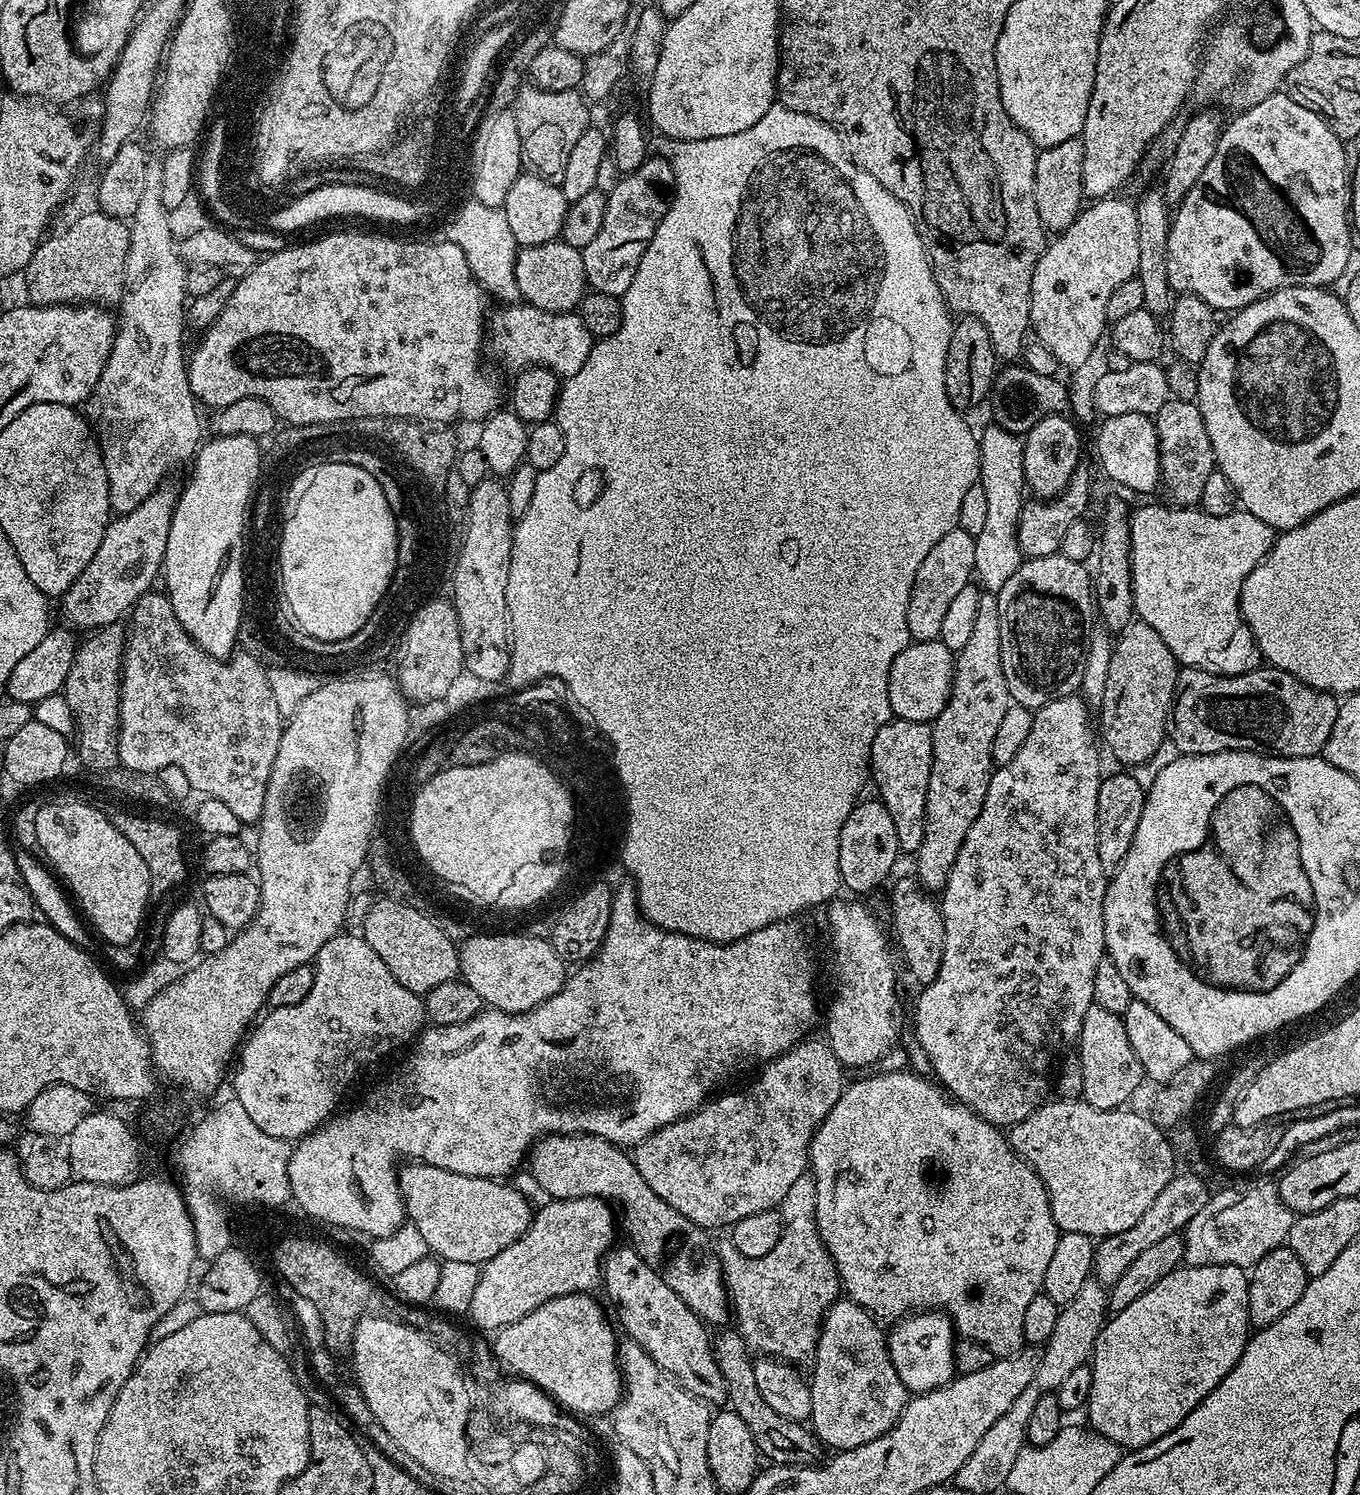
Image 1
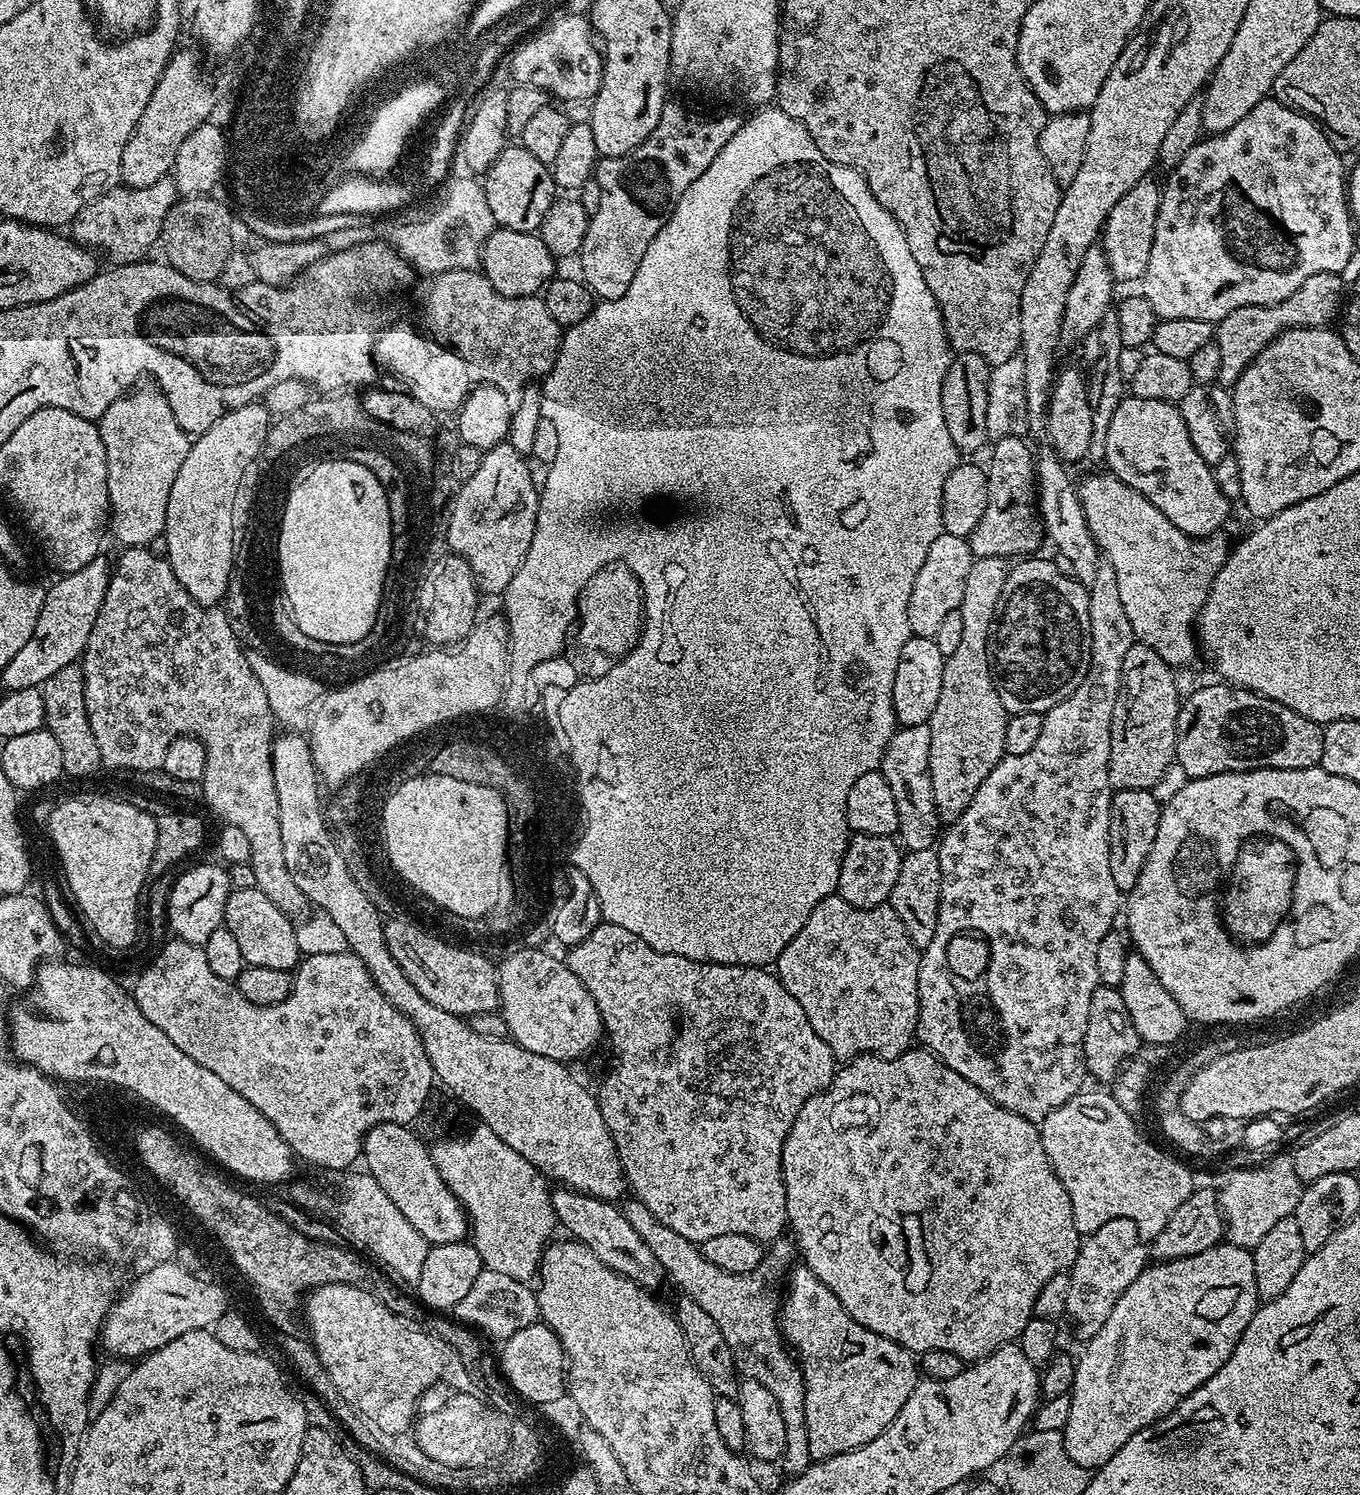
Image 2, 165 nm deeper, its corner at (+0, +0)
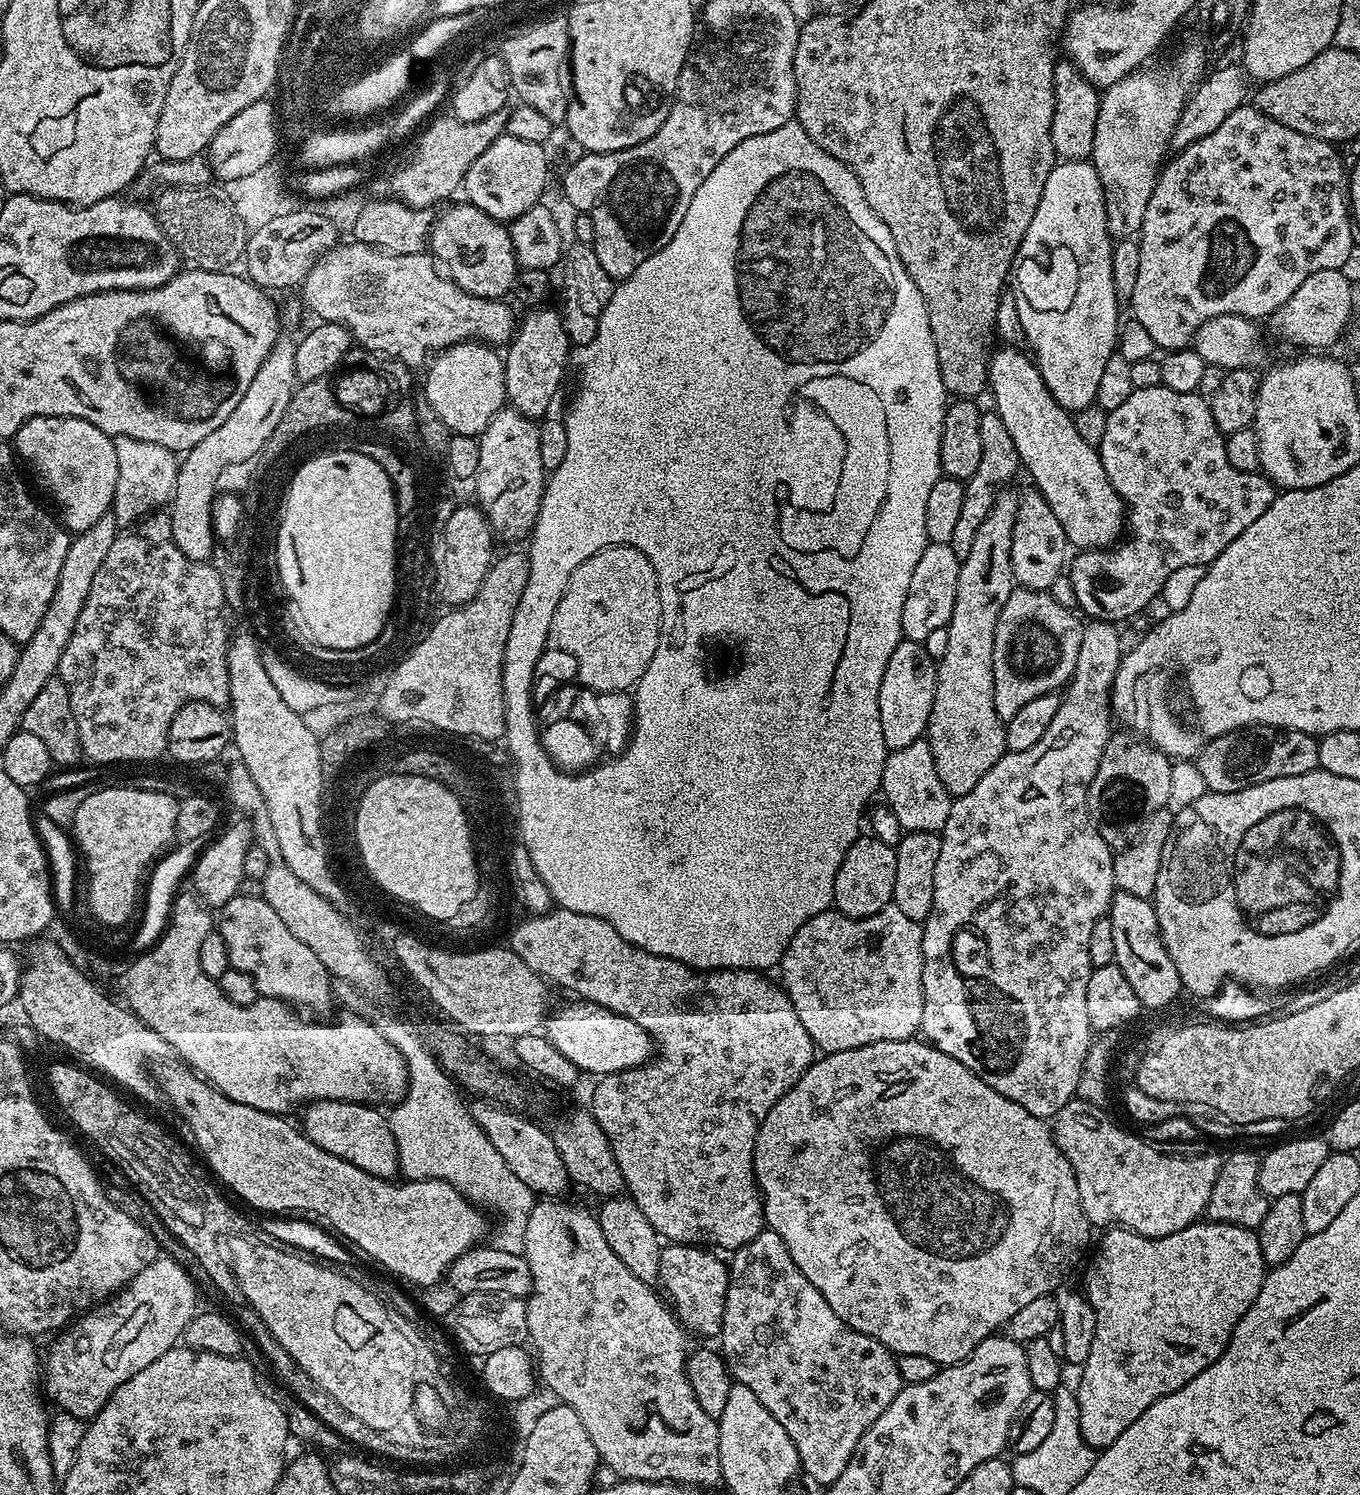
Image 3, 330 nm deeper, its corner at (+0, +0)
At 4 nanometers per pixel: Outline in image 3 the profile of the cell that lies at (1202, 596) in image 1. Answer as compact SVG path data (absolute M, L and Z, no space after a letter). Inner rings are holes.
M1000 346L991 353L988 361L988 382L994 410L1014 438L1014 450L1018 450L1023 471L1032 475L1031 482L1041 496L1049 503L1050 510L1062 524L1067 543L1076 550L1103 550L1115 545L1121 539L1120 531L1126 528L1126 505L1124 499L1114 490L1106 470L1102 466L1099 451L1082 438L1076 428L1073 413L1067 412L1050 394L1046 382L1036 367L1033 357L1016 346Z

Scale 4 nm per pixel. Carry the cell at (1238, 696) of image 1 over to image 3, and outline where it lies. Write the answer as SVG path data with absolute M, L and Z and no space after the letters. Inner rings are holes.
M1258 724L1214 738L1195 757L1194 763L1201 771L1207 791L1237 792L1274 778L1294 778L1298 774L1317 771L1320 768L1319 749L1320 742L1315 736L1289 728L1268 728Z

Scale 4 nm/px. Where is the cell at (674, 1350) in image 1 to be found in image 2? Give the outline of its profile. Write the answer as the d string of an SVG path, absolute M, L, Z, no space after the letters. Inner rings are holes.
M563 1186L557 1187L551 1195L557 1225L561 1229L564 1227L568 1231L565 1233L571 1234L581 1244L594 1250L595 1256L603 1264L610 1266L610 1270L630 1278L645 1290L656 1290L652 1288L658 1287L660 1280L665 1279L658 1258L650 1254L650 1246L642 1242L642 1238L634 1231L634 1226L626 1222L623 1211L615 1203L599 1200Z

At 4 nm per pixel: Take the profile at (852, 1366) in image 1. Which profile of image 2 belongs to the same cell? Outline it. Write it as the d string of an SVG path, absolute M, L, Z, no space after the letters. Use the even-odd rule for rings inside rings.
M807 1266L793 1267L786 1284L792 1289L783 1293L778 1319L785 1341L798 1353L804 1369L806 1434L813 1461L825 1460L874 1442L874 1438L898 1418L898 1410L906 1406L918 1382L917 1357L896 1341L882 1338L882 1334L874 1334L874 1330L854 1322L842 1302L834 1298L834 1290L823 1284Z

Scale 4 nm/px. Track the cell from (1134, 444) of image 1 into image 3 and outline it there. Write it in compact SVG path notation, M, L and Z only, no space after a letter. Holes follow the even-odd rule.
M1163 386L1151 388L1150 390L1134 388L1126 402L1122 403L1122 406L1108 412L1106 430L1100 439L1098 451L1102 458L1102 466L1106 470L1106 478L1110 478L1114 490L1124 499L1126 524L1130 532L1132 528L1132 537L1129 538L1128 544L1121 543L1119 546L1111 546L1097 551L1095 554L1088 550L1080 550L1075 553L1076 557L1074 555L1071 557L1070 575L1074 591L1077 594L1077 609L1085 617L1088 615L1088 618L1092 620L1121 622L1120 620L1128 620L1131 616L1138 615L1163 590L1164 583L1175 572L1180 572L1183 568L1196 568L1199 564L1204 564L1203 566L1212 565L1218 558L1218 554L1222 554L1222 550L1226 550L1226 546L1230 546L1230 542L1234 542L1234 538L1238 538L1238 534L1242 534L1242 530L1246 530L1246 526L1251 526L1257 518L1262 518L1262 514L1266 514L1266 510L1270 510L1270 506L1278 494L1276 485L1260 472L1239 472L1234 470L1234 466L1230 466L1230 462L1226 458L1224 437L1225 433L1220 432L1214 422L1211 403L1199 391L1179 392Z

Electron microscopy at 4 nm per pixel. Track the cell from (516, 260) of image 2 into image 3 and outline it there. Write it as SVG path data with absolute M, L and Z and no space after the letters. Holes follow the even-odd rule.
M467 202L451 204L430 225L431 255L442 265L448 279L462 290L487 300L507 297L518 271L507 227L501 221L490 218L490 214L478 210L478 206Z

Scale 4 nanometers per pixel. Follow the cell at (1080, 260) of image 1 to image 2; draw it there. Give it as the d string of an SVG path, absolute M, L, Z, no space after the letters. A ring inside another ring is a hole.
M1152 178L1136 183L1110 210L1104 223L1102 247L1113 277L1120 280L1139 281L1150 262L1150 246L1154 246L1154 226L1158 218L1158 206L1162 188Z

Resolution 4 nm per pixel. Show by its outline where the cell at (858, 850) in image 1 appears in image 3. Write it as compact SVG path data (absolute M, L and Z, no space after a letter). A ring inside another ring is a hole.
M861 834L854 842L854 846L846 850L846 858L842 858L842 866L838 866L832 895L835 910L852 919L878 914L883 907L892 903L894 870L898 870L895 848L886 846L886 842L882 842L877 836Z

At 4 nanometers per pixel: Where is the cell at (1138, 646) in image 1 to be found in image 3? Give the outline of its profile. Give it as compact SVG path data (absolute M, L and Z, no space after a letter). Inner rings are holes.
M1119 734L1113 735L1102 750L1098 774L1088 787L1088 813L1096 823L1098 834L1113 850L1129 848L1144 833L1145 818L1167 806L1170 797L1173 761L1151 744L1135 744Z

